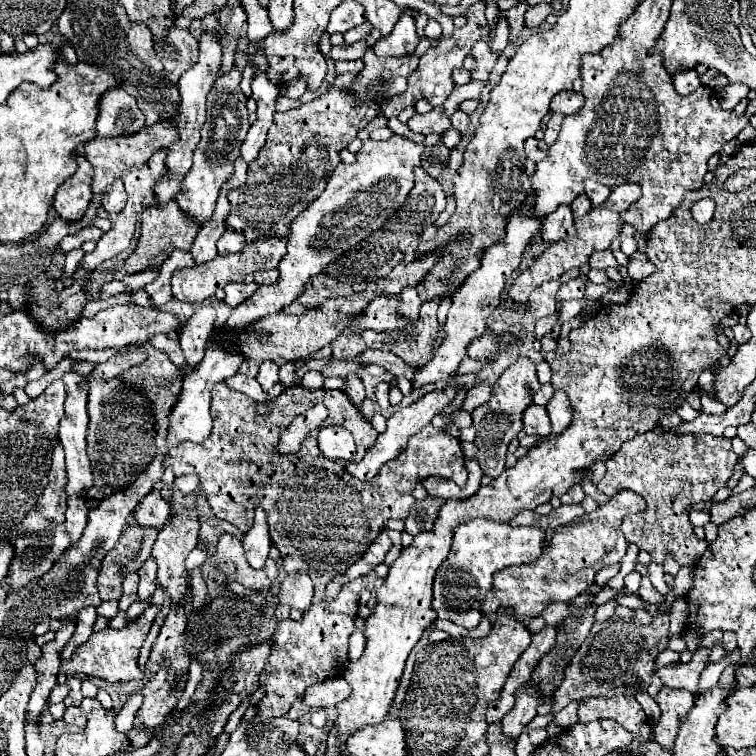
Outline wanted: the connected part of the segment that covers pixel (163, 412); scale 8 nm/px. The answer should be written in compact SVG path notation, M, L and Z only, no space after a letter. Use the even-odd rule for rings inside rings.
M149 342L137 344L131 350L147 352L147 360L139 366L133 366L125 372L125 382L141 386L145 390L147 400L153 404L157 430L161 434L167 434L167 422L169 412L177 404L177 398L181 394L181 380L183 372L167 358L167 354L155 350Z

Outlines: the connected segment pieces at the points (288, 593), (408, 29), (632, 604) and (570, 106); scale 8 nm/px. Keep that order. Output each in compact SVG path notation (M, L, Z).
M291 572L279 586L279 602L305 612L311 606L313 582L305 572Z
M409 12L401 14L397 26L387 38L377 40L373 46L375 56L407 56L411 54L419 44L419 36L415 32L415 20Z
M622 595L617 597L619 606L635 609L638 607L644 607L644 601L638 595Z
M573 90L555 94L555 96L553 96L553 102L551 102L551 110L553 110L553 112L561 112L561 114L565 114L565 116L575 114L581 106L583 106L583 96L577 94L577 92L573 92Z

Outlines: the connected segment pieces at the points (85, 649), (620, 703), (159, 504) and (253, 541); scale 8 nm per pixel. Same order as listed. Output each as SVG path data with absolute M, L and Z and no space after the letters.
M149 606L137 620L129 622L123 630L111 630L105 628L101 632L95 632L89 636L89 640L85 644L81 644L75 654L71 656L71 660L65 660L61 664L61 670L65 674L85 674L89 678L103 678L107 682L129 682L129 680L141 680L143 672L137 664L137 656L139 656L139 648L143 646L149 628L157 616L157 612L161 610L161 606Z
M617 696L617 698L587 698L579 706L579 722L591 722L599 718L617 720L623 728L635 734L639 744L651 738L649 718L645 716L641 704L633 696Z
M153 490L141 500L141 506L137 506L135 520L139 522L139 526L161 528L167 524L169 512L171 512L171 506L161 498L159 490Z
M257 508L253 526L243 538L243 550L245 550L245 556L251 564L251 568L261 570L265 566L269 548L271 548L271 538L269 538L269 526L265 520L265 512L263 512L263 508Z

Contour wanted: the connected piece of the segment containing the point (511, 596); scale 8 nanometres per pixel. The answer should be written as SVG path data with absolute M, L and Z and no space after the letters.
M621 490L595 512L579 518L569 526L549 532L541 558L531 562L529 568L511 566L493 574L493 588L481 604L483 616L493 622L497 610L505 608L511 610L519 622L527 624L531 618L539 616L549 604L573 600L577 594L581 594L593 584L597 570L621 562L627 552L627 540L621 531L621 523L625 514L641 510L645 510L645 500L635 492Z

